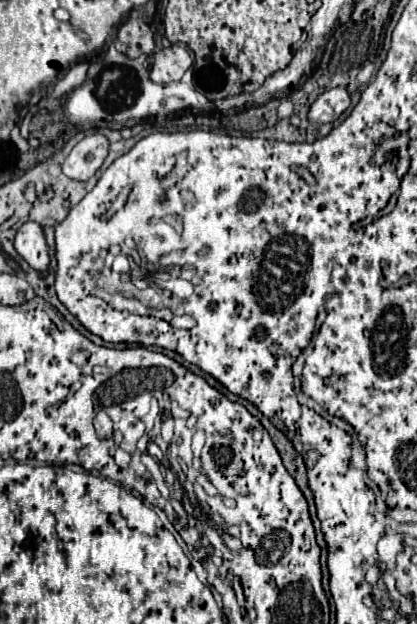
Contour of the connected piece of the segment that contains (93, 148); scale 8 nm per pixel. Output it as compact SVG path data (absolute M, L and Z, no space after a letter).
M90 134L72 148L70 156L62 164L62 172L72 180L86 182L96 174L106 156L108 156L108 138L104 134Z

